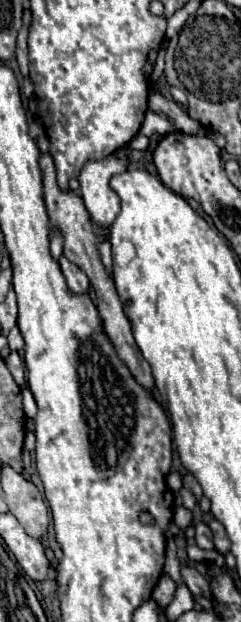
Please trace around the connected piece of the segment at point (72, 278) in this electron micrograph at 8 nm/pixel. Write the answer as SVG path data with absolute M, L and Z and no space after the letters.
M65 256L59 258L59 268L73 294L89 294L91 284L89 284L89 278L85 276L85 272L81 272L81 268L77 268L73 262L65 260Z

